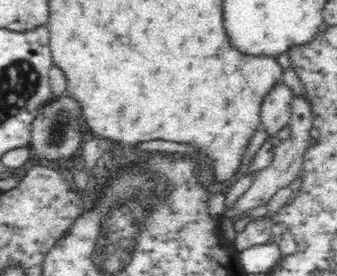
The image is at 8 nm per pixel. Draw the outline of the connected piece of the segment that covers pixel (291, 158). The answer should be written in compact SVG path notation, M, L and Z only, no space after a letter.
M295 96L291 102L292 114L289 120L290 136L288 139L282 139L279 146L275 147L274 158L270 162L270 166L266 166L264 170L256 173L250 187L238 198L236 204L226 207L222 216L233 219L242 212L248 212L257 206L266 205L276 194L279 188L284 186L294 186L297 184L303 172L303 160L306 148L310 146L310 130L314 127L314 115L312 115L312 103L304 96Z

